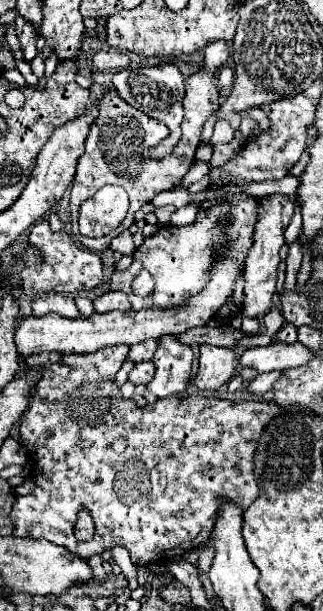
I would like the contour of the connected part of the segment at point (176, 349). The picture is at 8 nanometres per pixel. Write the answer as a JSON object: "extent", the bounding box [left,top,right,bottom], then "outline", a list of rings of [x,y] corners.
{"extent":[146,339,192,399],"outline":[[[160,339],[160,345],[152,357],[156,365],[154,379],[146,385],[150,393],[158,399],[164,397],[186,397],[186,387],[190,381],[190,365],[192,365],[192,349],[182,345],[176,339]]]}

